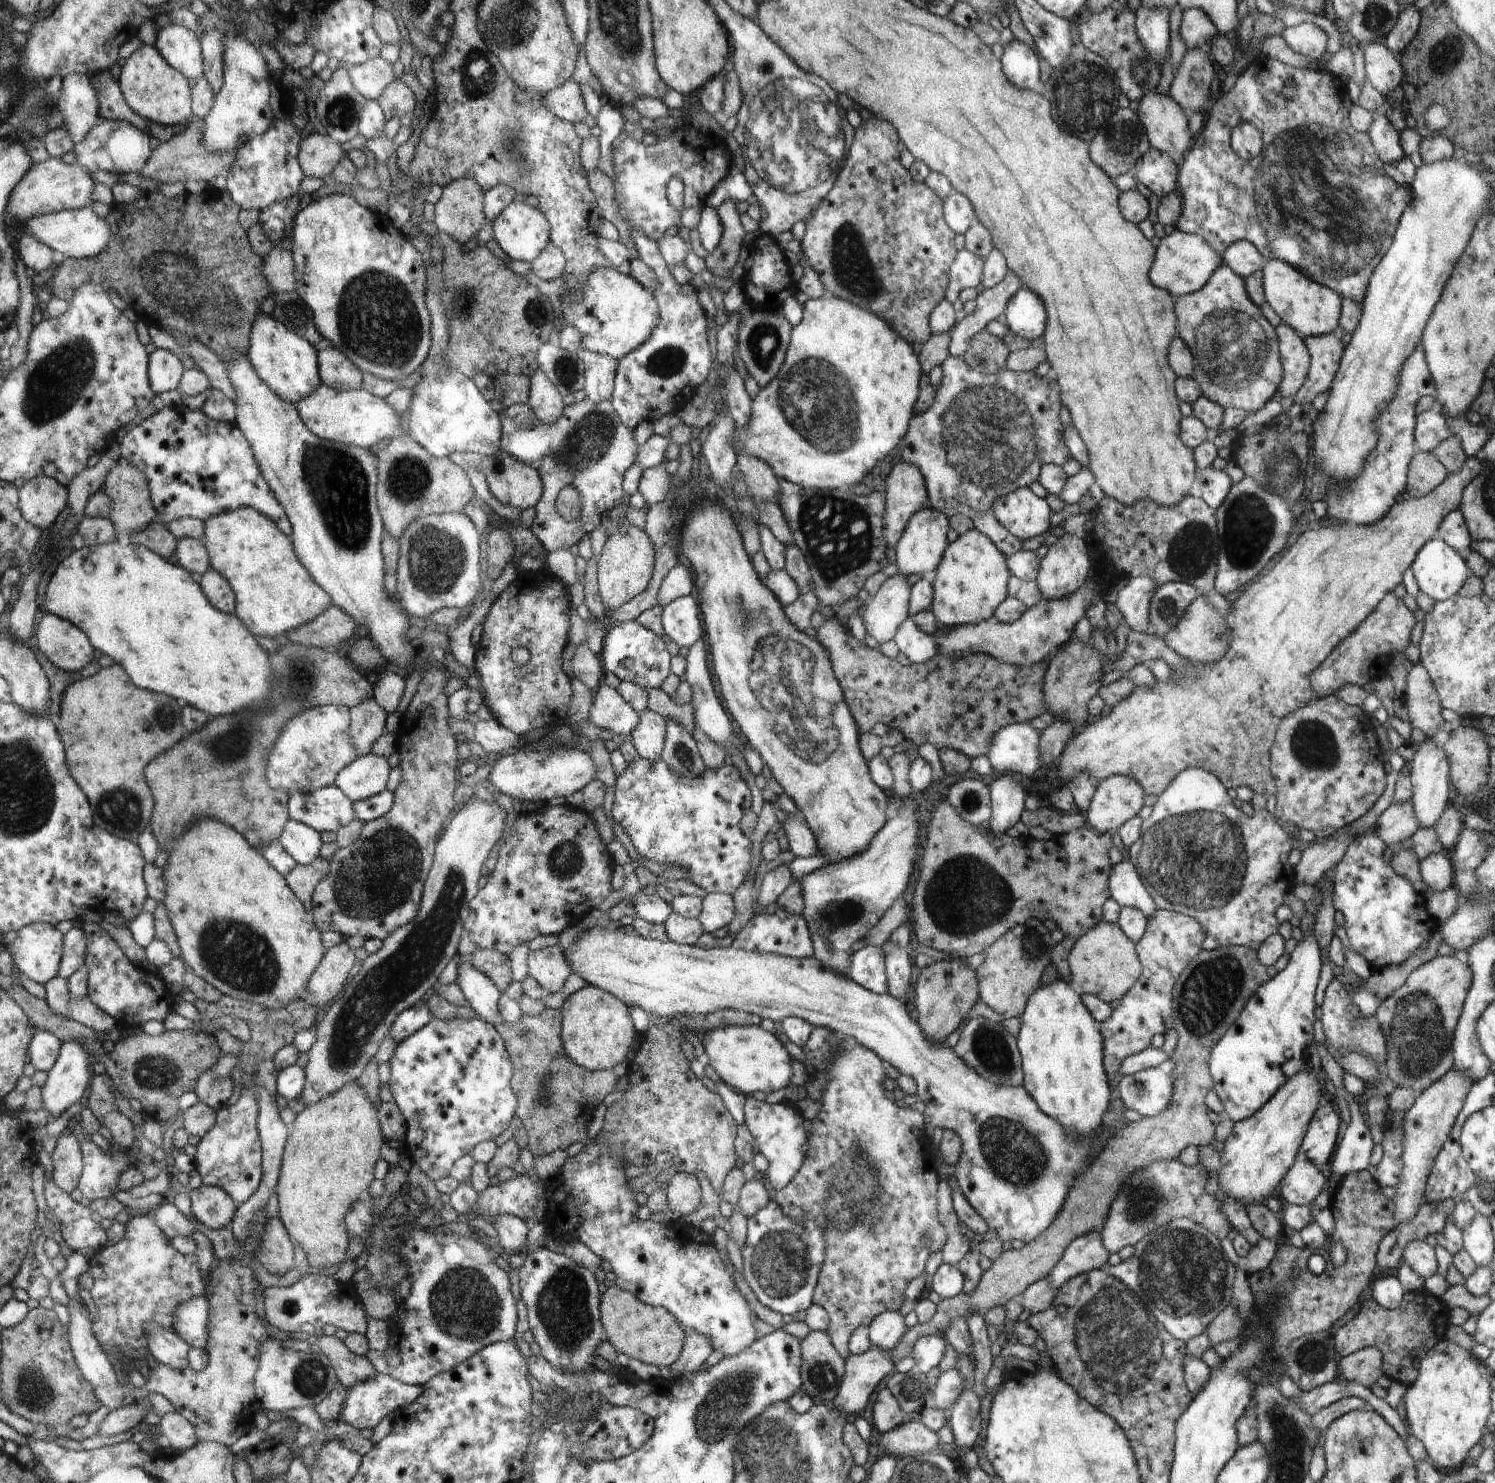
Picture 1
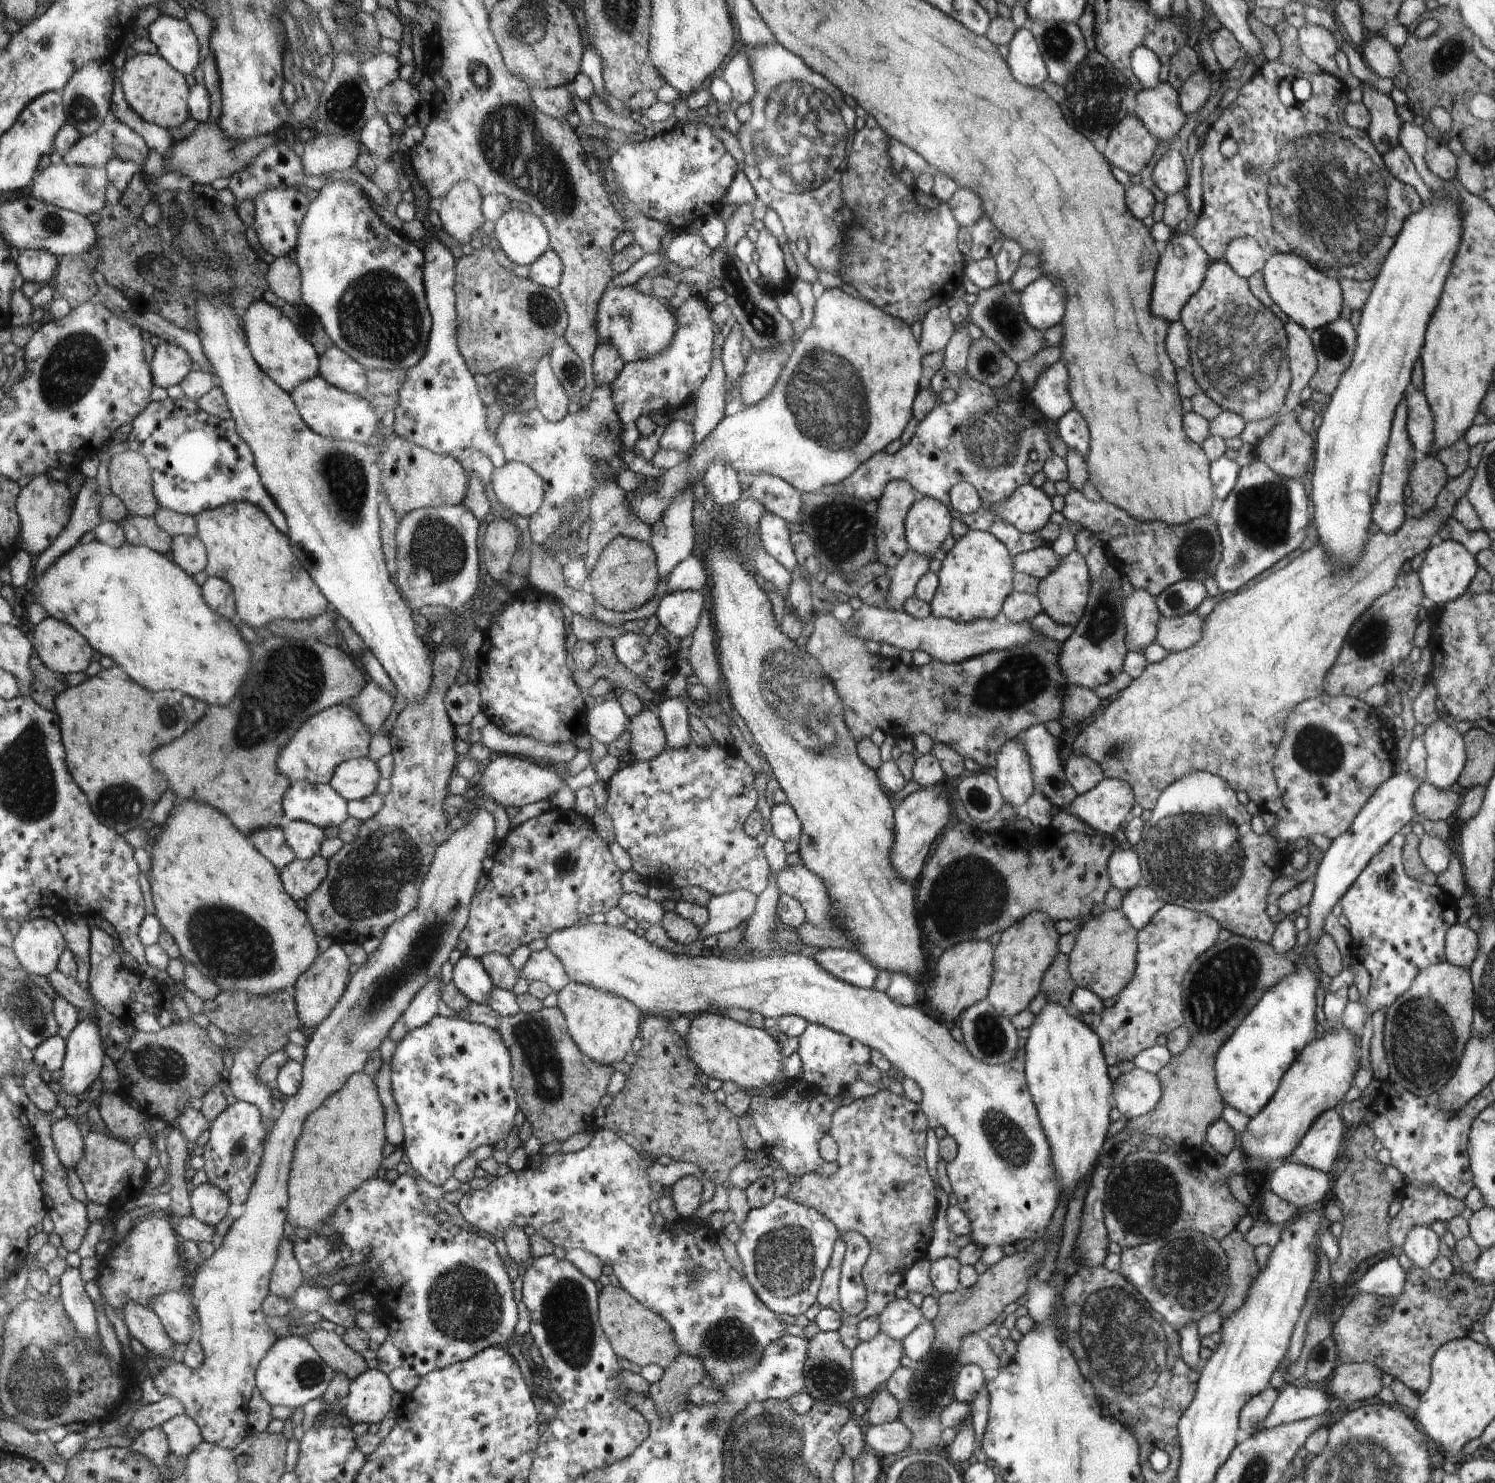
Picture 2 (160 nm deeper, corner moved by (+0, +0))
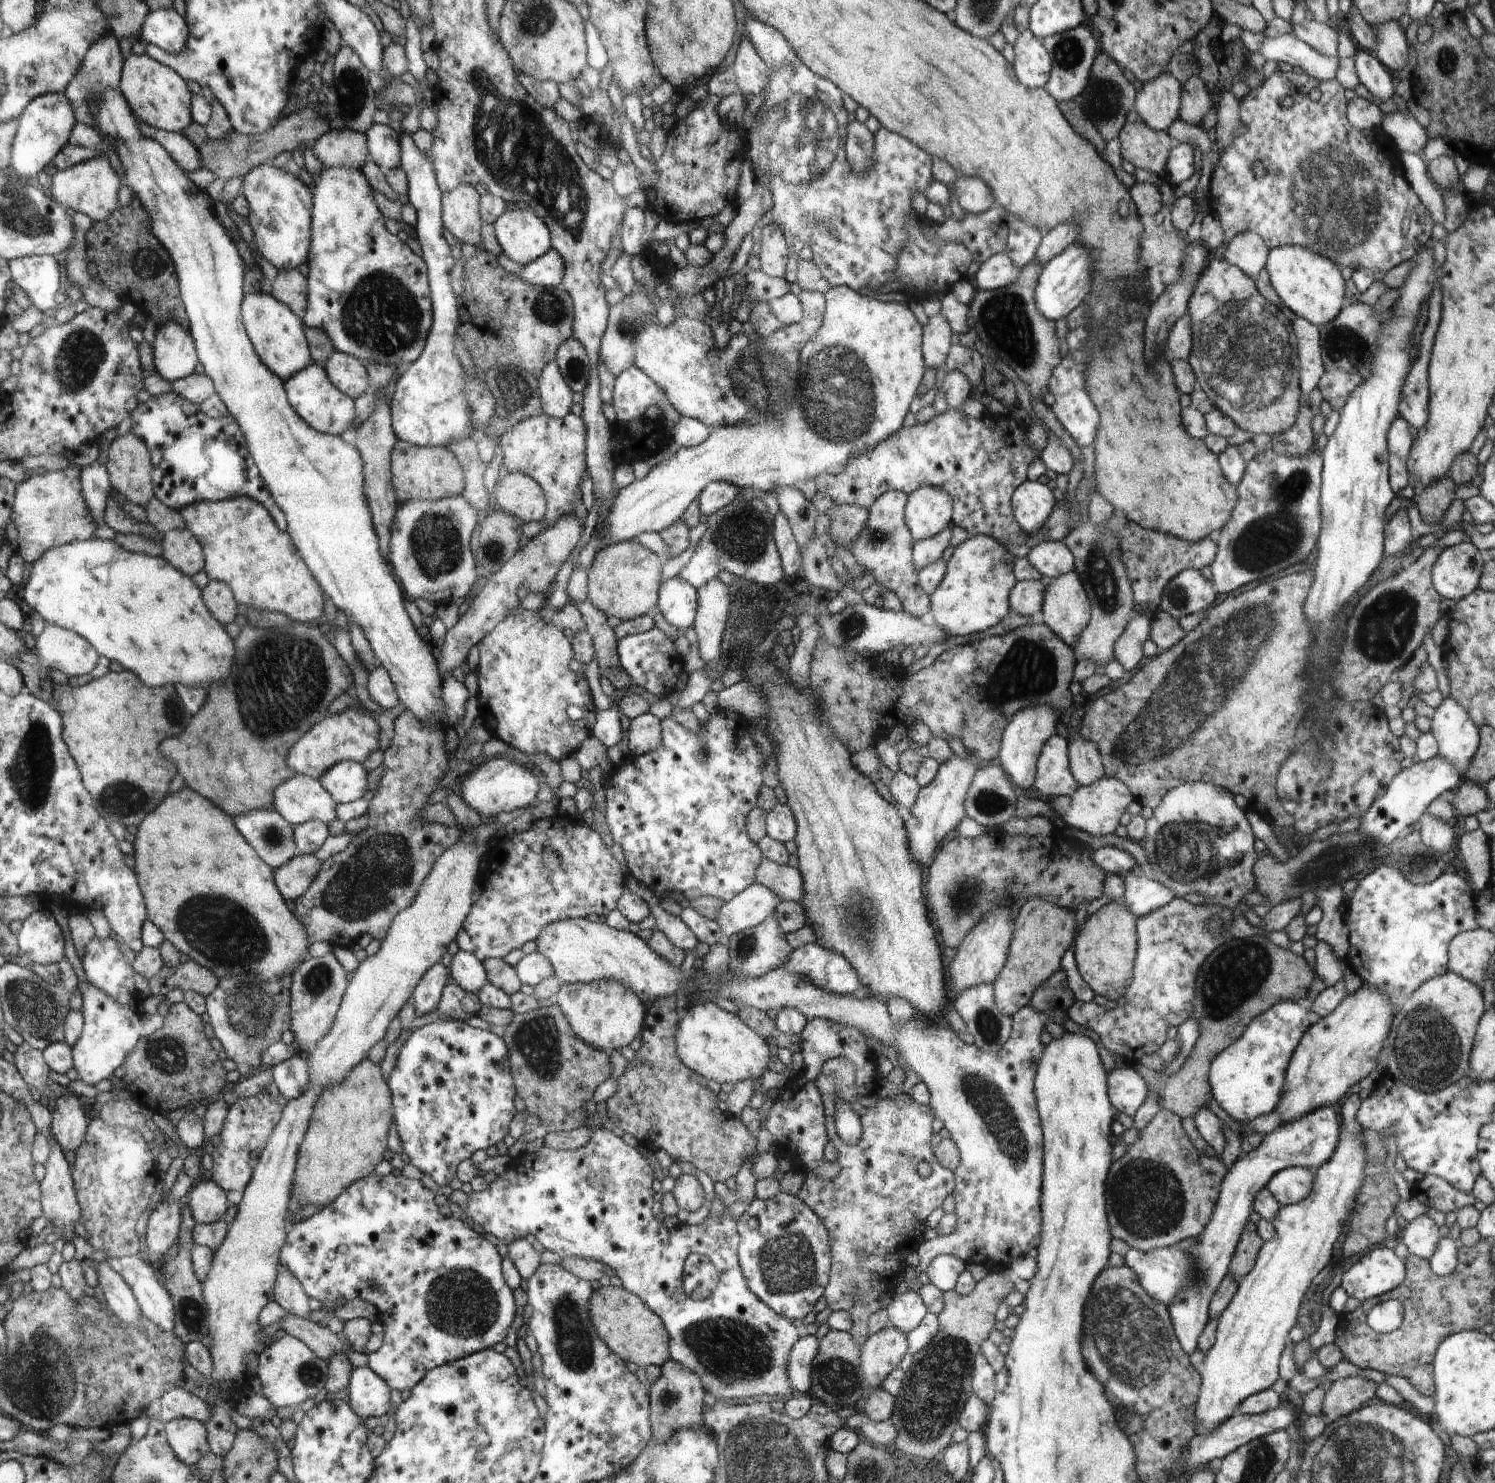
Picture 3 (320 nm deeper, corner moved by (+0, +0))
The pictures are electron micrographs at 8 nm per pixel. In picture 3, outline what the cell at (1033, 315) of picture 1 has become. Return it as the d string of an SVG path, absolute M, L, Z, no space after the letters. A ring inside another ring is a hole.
M1070 244L1068 248L1054 256L1052 260L1043 266L1038 282L1034 286L1034 306L1048 322L1056 322L1066 318L1092 290L1092 270L1094 270L1094 256L1090 248L1084 248L1080 244Z

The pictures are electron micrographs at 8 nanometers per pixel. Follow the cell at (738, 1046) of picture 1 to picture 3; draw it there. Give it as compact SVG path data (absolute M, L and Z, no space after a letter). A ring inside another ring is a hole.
M712 1001L692 1004L687 1011L677 1032L677 1054L686 1066L720 1084L736 1084L762 1076L772 1056L760 1034L750 1029L738 1015L720 1010Z

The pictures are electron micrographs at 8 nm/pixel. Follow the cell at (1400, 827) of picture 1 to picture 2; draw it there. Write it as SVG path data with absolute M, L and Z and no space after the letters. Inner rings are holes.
M1424 781L1416 796L1414 796L1414 810L1419 818L1446 821L1462 804L1462 796L1456 792L1442 792L1432 784Z

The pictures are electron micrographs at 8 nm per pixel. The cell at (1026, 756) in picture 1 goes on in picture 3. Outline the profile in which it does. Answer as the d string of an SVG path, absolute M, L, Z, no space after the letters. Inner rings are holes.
M1053 735L1046 740L1037 761L1034 788L1050 800L1060 796L1073 796L1078 791L1069 765L1069 742Z

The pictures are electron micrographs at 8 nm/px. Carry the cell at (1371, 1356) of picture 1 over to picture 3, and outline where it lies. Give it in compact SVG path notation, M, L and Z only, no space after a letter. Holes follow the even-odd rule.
M1347 1376L1332 1382L1322 1406L1321 1417L1327 1424L1376 1401L1378 1384L1362 1376Z

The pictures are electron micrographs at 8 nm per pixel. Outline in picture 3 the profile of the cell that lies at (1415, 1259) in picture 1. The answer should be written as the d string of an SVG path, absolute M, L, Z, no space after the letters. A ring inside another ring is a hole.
M1419 1213L1415 1219L1411 1218L1403 1231L1399 1241L1406 1246L1410 1255L1429 1261L1441 1240L1436 1222L1428 1215Z

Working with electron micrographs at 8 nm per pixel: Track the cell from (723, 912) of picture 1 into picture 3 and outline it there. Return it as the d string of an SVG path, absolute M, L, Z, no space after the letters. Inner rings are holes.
M754 882L734 899L723 903L716 922L727 940L733 936L744 935L748 930L758 926L762 920L775 914L781 900L766 888L765 885Z

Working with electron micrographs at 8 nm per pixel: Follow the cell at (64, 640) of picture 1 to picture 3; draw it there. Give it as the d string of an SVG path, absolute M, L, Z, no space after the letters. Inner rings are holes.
M46 623L44 632L36 640L36 652L43 663L54 670L68 675L70 678L92 674L96 670L96 666L100 664L98 662L101 657L100 653L90 643L90 640L86 640L84 636L68 628L53 623Z

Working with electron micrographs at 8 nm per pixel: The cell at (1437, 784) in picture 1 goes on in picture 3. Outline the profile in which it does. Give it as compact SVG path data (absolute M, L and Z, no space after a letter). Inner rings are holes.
M1450 697L1438 706L1431 722L1438 756L1452 762L1463 774L1478 750L1478 727L1470 720L1468 712Z

